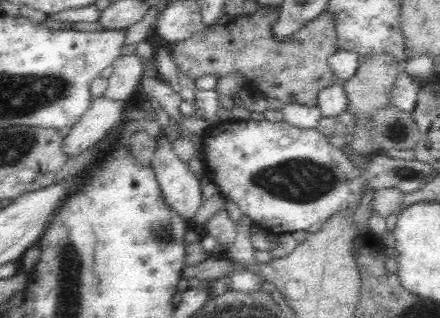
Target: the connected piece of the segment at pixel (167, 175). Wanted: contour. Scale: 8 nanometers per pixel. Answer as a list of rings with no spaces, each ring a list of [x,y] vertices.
[[[168,138],[156,145],[150,166],[161,198],[168,208],[183,220],[195,216],[203,202],[201,185],[189,171],[189,165],[185,165],[173,154],[172,143]]]

